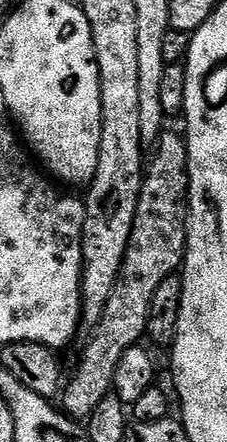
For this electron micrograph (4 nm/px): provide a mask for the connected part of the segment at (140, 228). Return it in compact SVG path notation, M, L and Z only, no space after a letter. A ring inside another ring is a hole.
M169 131L157 140L154 160L151 163L149 160L144 171L140 205L136 209L128 253L122 262L121 280L106 302L102 320L93 328L94 336L78 363L74 380L65 384L60 395L61 410L78 421L89 420L90 414L104 401L104 397L114 391L120 359L128 353L128 349L139 346L147 334L156 289L160 289L169 275L179 274L186 262L186 236L191 216L190 154L186 151L185 138L179 132L177 135Z

